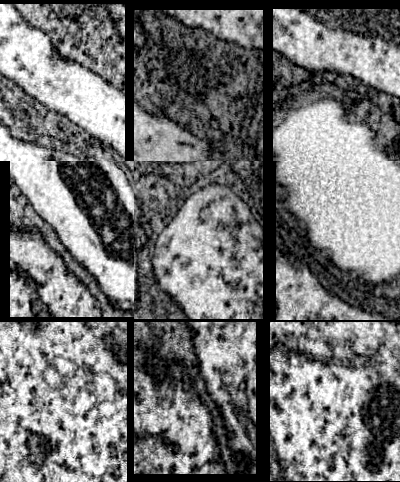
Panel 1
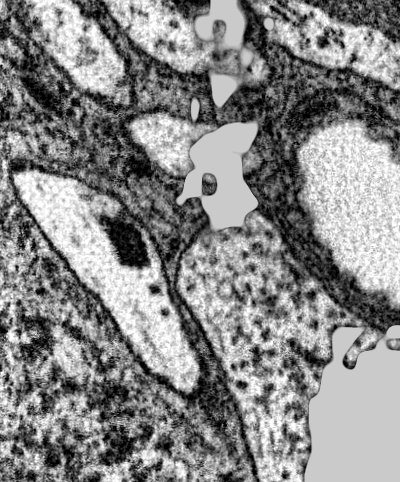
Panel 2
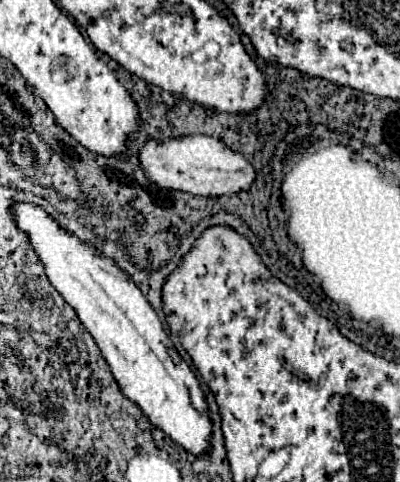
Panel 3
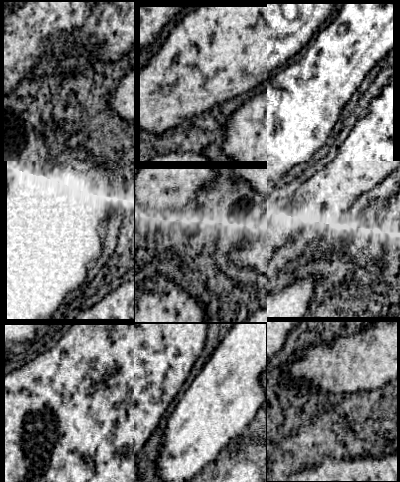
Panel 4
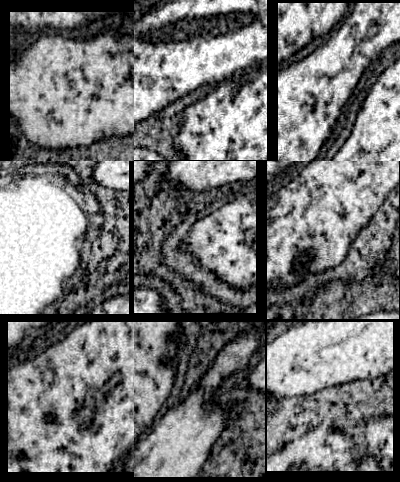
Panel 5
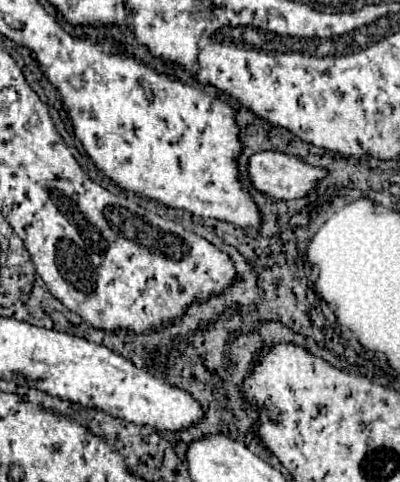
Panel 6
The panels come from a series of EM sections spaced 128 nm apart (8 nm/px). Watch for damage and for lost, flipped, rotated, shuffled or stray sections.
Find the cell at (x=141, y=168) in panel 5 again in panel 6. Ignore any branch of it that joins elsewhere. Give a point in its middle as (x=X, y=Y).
(x=279, y=176)

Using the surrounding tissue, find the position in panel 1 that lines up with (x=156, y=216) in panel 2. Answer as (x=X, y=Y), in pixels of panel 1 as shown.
(x=134, y=206)

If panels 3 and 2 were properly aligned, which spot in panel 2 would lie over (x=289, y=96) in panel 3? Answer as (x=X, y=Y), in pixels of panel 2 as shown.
(x=314, y=88)

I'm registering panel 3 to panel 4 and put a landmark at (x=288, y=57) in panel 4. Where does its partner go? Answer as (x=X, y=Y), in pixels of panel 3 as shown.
(x=108, y=53)

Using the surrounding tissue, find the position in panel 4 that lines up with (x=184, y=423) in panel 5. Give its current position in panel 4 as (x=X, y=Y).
(x=181, y=430)

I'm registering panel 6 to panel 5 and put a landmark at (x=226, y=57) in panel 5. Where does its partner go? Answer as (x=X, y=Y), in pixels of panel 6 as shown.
(x=155, y=59)

